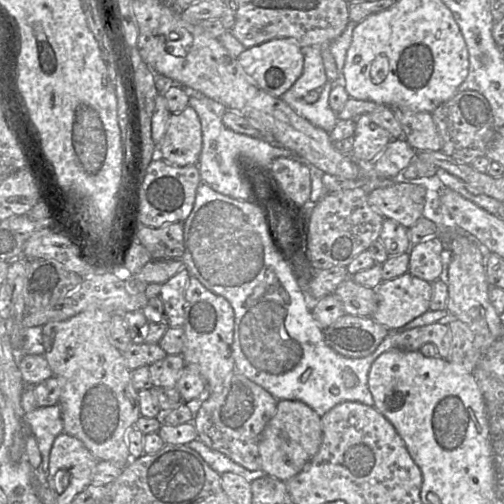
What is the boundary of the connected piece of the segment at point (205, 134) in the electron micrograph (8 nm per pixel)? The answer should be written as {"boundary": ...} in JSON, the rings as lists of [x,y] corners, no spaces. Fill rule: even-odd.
{"boundary":[[[189,97],[188,106],[195,110],[201,124],[202,148],[196,163],[201,182],[220,194],[267,206],[279,204],[285,195],[270,169],[271,163],[278,157],[295,159],[319,177],[327,174],[278,142],[268,143],[228,129],[218,114],[201,99]]]}

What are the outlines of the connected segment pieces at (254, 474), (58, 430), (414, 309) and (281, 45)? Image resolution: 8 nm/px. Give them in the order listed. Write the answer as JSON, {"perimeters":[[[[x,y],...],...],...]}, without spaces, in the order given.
{"perimeters":[[[[195,439],[187,444],[190,448],[198,452],[202,458],[220,475],[225,472],[236,473],[244,477],[250,483],[258,478],[267,475],[263,470],[250,471],[238,463],[231,460],[223,453],[211,449],[199,439]]],[[[60,406],[37,407],[26,413],[24,424],[28,433],[37,440],[42,463],[37,466],[35,474],[42,484],[46,484],[48,475],[49,454],[55,438],[64,432]]],[[[405,273],[376,289],[373,320],[389,330],[400,329],[429,310],[431,283]]],[[[272,39],[246,48],[237,62],[253,83],[273,97],[281,97],[301,76],[304,56],[301,47],[286,39]]]]}

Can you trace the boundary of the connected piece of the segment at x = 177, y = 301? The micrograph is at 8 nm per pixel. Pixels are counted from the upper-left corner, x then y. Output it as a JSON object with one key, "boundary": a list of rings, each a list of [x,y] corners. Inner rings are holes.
{"boundary":[[[182,269],[161,285],[159,298],[164,306],[165,322],[170,328],[183,328],[185,323],[185,290],[189,278],[189,272]]]}

